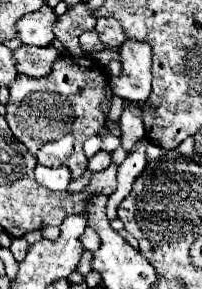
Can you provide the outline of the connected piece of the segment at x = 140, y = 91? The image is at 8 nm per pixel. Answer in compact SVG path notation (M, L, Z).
M127 39L121 49L123 75L111 79L111 91L129 101L147 101L152 83L152 48L147 41Z

